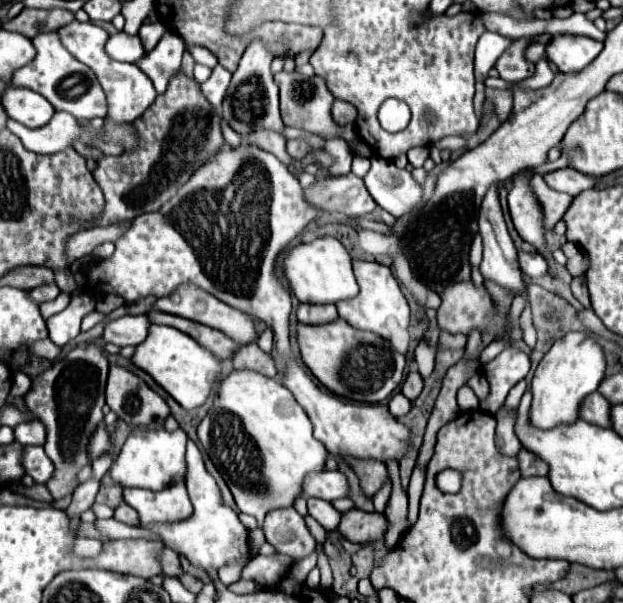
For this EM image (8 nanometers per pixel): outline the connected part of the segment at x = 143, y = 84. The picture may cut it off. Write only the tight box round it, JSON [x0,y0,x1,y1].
[59,20,157,124]

